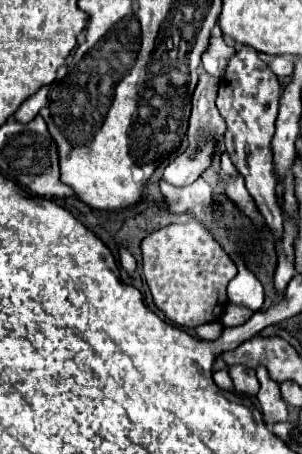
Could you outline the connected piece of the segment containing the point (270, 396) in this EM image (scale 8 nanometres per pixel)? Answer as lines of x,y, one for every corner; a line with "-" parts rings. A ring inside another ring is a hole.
258,366
256,368
256,376
260,380
260,392
256,394
262,414
266,420
270,422
284,422
286,420
286,402
280,396
280,384
270,380
266,368

